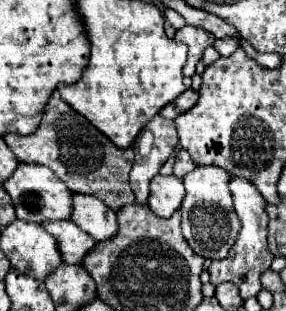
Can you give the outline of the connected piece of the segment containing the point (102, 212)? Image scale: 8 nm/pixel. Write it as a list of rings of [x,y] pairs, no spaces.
[[[74,194],[72,196],[70,220],[76,226],[80,226],[86,234],[90,234],[94,240],[106,240],[118,230],[116,212],[110,210],[98,198],[92,198],[88,194]]]

